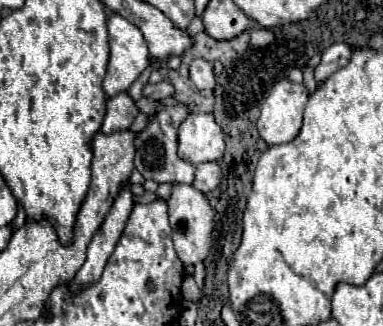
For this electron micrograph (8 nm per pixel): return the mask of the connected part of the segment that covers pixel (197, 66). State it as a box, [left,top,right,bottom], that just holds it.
[190,60,216,90]

